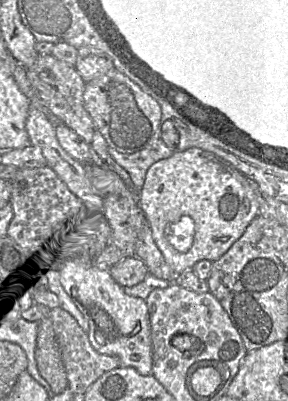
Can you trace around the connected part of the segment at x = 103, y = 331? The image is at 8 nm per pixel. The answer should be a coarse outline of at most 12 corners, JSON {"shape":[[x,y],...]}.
{"shape":[[71,261],[55,277],[93,349],[151,375],[146,301],[109,270]]}

